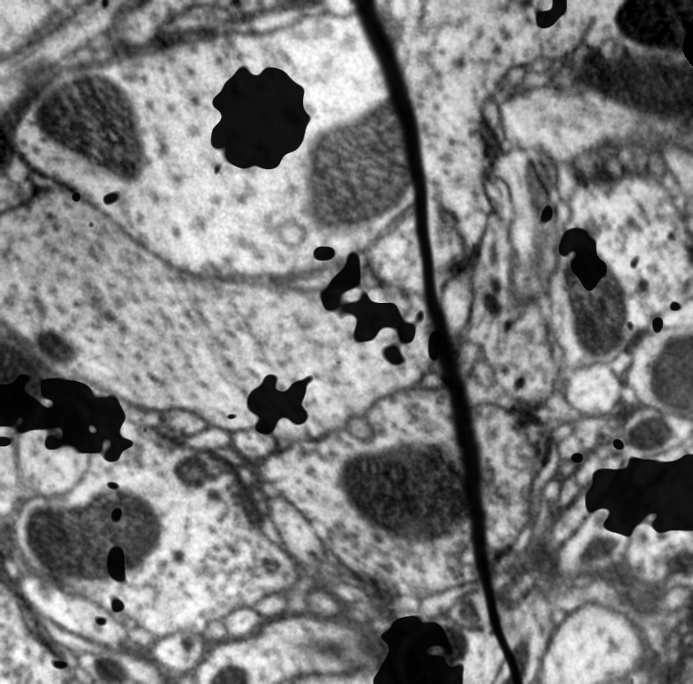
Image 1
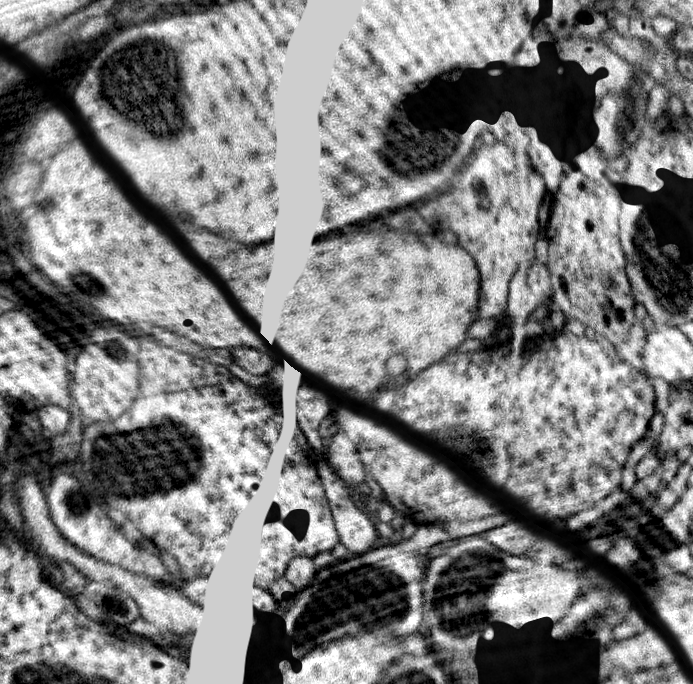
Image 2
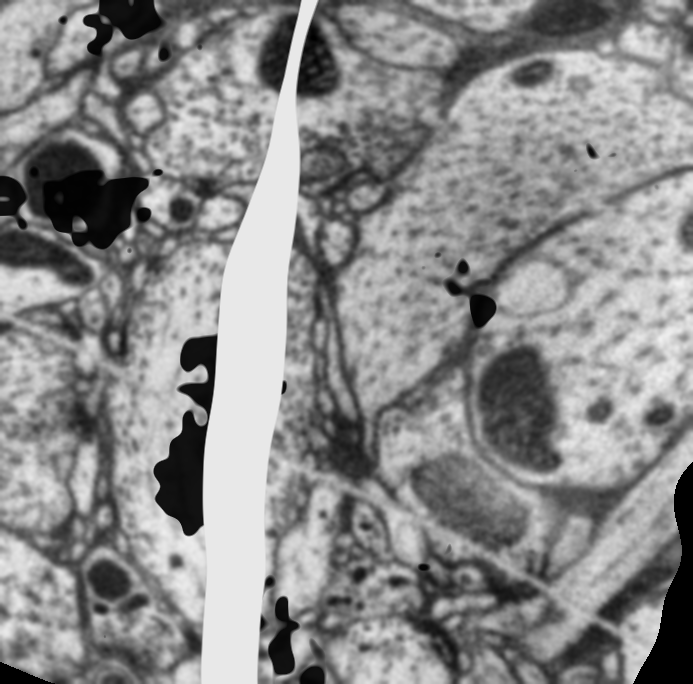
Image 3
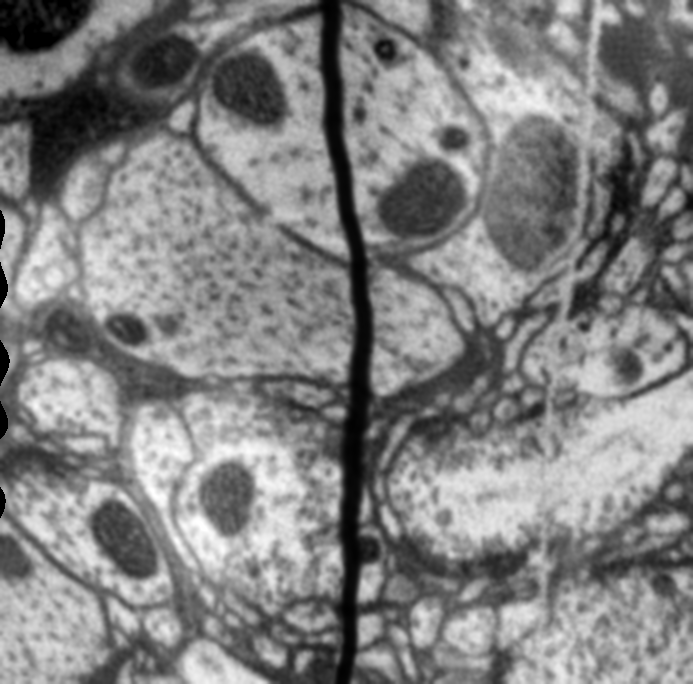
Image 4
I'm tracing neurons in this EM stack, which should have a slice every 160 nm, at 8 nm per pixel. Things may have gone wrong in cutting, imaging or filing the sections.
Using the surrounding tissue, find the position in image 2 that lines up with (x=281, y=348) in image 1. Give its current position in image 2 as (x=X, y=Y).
(x=347, y=306)

